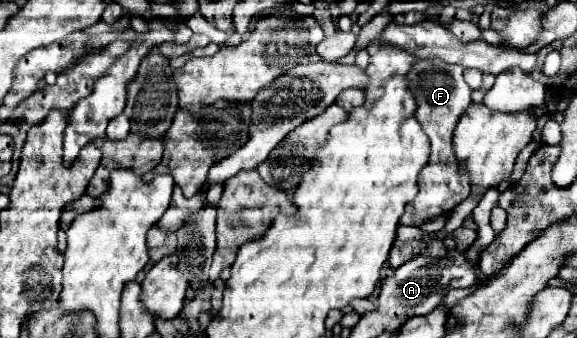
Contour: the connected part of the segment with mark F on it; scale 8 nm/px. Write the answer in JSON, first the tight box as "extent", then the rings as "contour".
{"extent":[400,59,472,225],"contour":[[[418,59],[414,67],[410,67],[410,71],[406,73],[406,79],[410,79],[410,91],[414,91],[414,99],[418,103],[414,115],[430,139],[432,153],[428,165],[418,175],[420,191],[416,199],[406,207],[400,219],[400,223],[404,225],[422,225],[430,221],[428,217],[438,217],[452,211],[470,195],[470,179],[462,175],[462,169],[458,167],[458,159],[454,159],[454,149],[452,149],[452,131],[462,113],[472,103],[470,97],[472,89],[464,81],[462,73],[464,67],[444,65],[444,69],[438,69],[434,61],[424,61],[424,59]]]}

